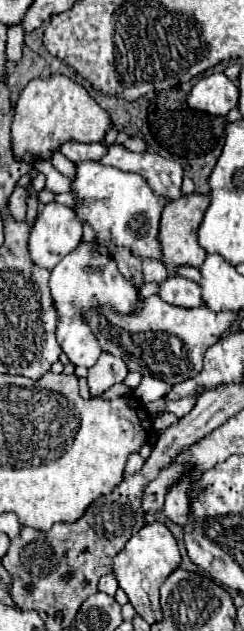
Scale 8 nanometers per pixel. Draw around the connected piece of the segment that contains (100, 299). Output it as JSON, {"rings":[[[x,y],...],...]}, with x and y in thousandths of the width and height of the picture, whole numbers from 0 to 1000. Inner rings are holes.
{"rings":[[[328,387],[303,399],[287,399],[254,415],[213,428],[205,437],[205,460],[221,469],[221,482],[238,491],[238,520],[230,536],[254,548],[262,561],[287,567],[311,580],[385,580],[410,564],[410,548],[369,526],[369,517],[328,504],[336,494],[385,491],[393,485],[451,485],[484,494],[533,494],[557,482],[557,456],[500,441],[500,434],[475,425],[475,415],[459,415],[443,406],[402,406],[369,387]],[[352,422],[402,422],[410,431],[352,431]]]}

